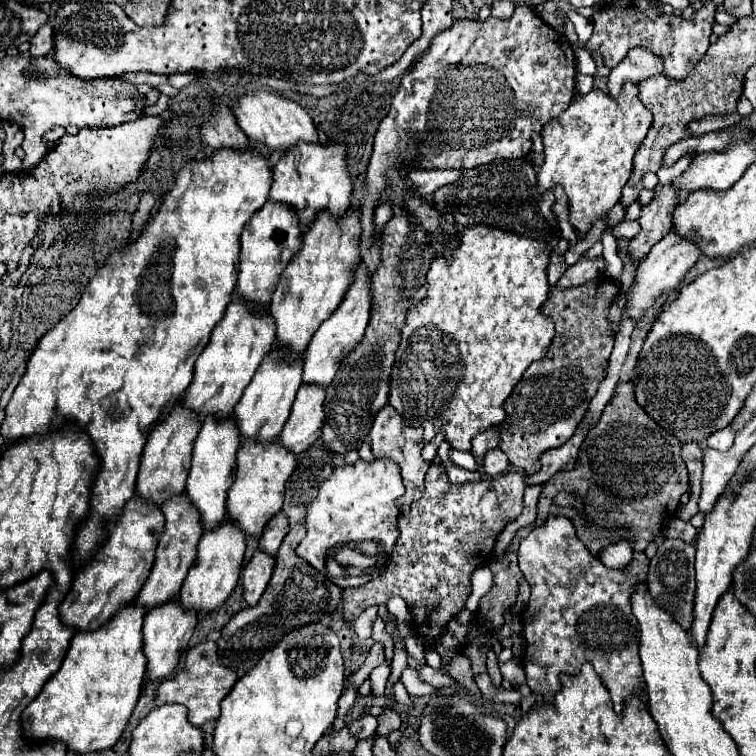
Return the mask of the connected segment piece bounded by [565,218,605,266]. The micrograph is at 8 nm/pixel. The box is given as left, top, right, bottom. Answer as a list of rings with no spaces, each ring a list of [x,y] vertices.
[[[605,218],[597,220],[595,226],[589,230],[589,234],[585,234],[577,244],[573,244],[573,246],[567,250],[567,254],[565,254],[565,262],[567,262],[567,265],[573,266],[573,264],[597,242],[597,238],[601,236],[603,230],[605,230]]]

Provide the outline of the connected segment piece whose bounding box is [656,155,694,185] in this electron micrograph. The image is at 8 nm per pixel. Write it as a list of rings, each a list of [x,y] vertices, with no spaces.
[[[685,155],[671,167],[661,167],[657,171],[658,180],[662,185],[669,184],[673,178],[680,176],[687,170],[694,156]]]

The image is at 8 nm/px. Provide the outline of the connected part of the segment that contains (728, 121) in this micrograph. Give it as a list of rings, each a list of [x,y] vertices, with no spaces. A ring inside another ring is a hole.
[[[729,114],[729,118],[703,118],[703,120],[693,122],[693,126],[689,126],[689,130],[693,130],[695,136],[701,136],[705,132],[719,130],[719,126],[731,126],[737,120],[739,120],[739,114]]]

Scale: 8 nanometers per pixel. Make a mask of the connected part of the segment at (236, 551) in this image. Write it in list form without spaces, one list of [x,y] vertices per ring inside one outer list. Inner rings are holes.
[[[225,518],[215,530],[205,532],[197,544],[197,558],[189,568],[189,574],[181,586],[179,592],[181,604],[197,612],[219,608],[237,584],[243,556],[245,556],[245,534],[231,518]]]

